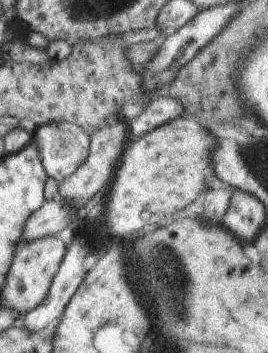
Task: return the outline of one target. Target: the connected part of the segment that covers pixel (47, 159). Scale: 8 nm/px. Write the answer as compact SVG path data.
M65 120L40 125L32 133L32 142L45 175L58 185L85 161L90 150L90 136Z

